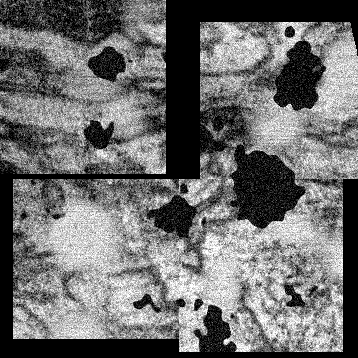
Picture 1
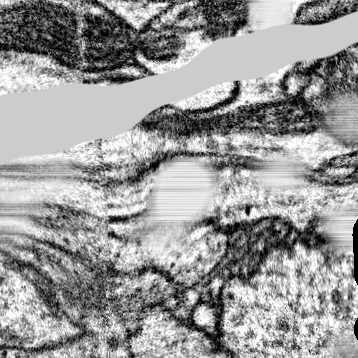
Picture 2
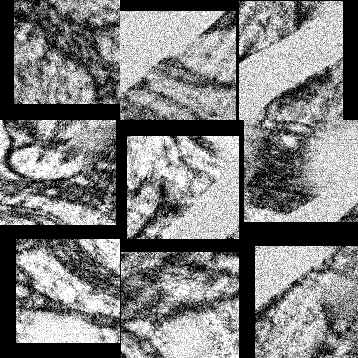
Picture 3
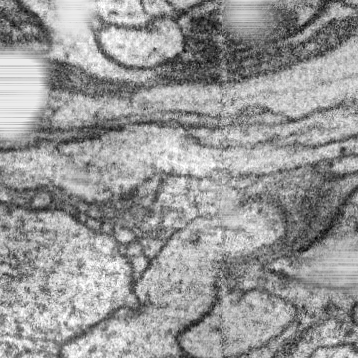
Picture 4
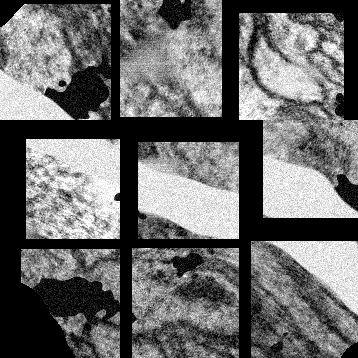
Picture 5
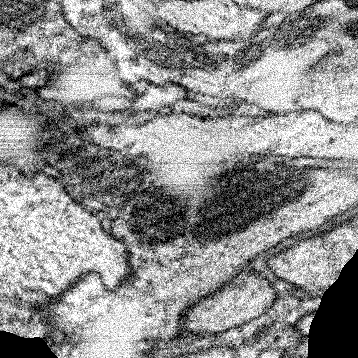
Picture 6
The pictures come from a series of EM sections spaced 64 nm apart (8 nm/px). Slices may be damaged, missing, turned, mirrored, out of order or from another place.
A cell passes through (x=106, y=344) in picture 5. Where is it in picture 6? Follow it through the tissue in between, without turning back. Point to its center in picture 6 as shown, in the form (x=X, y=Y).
(x=246, y=297)

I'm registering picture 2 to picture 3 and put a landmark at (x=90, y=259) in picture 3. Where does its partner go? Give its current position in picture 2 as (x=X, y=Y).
(x=259, y=109)

